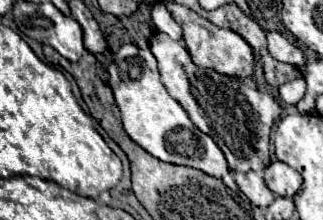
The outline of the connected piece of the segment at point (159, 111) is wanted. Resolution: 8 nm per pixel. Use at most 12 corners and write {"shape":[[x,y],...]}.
{"shape":[[121,45],[109,71],[123,127],[161,161],[213,177],[217,143],[159,81],[149,49]]}

